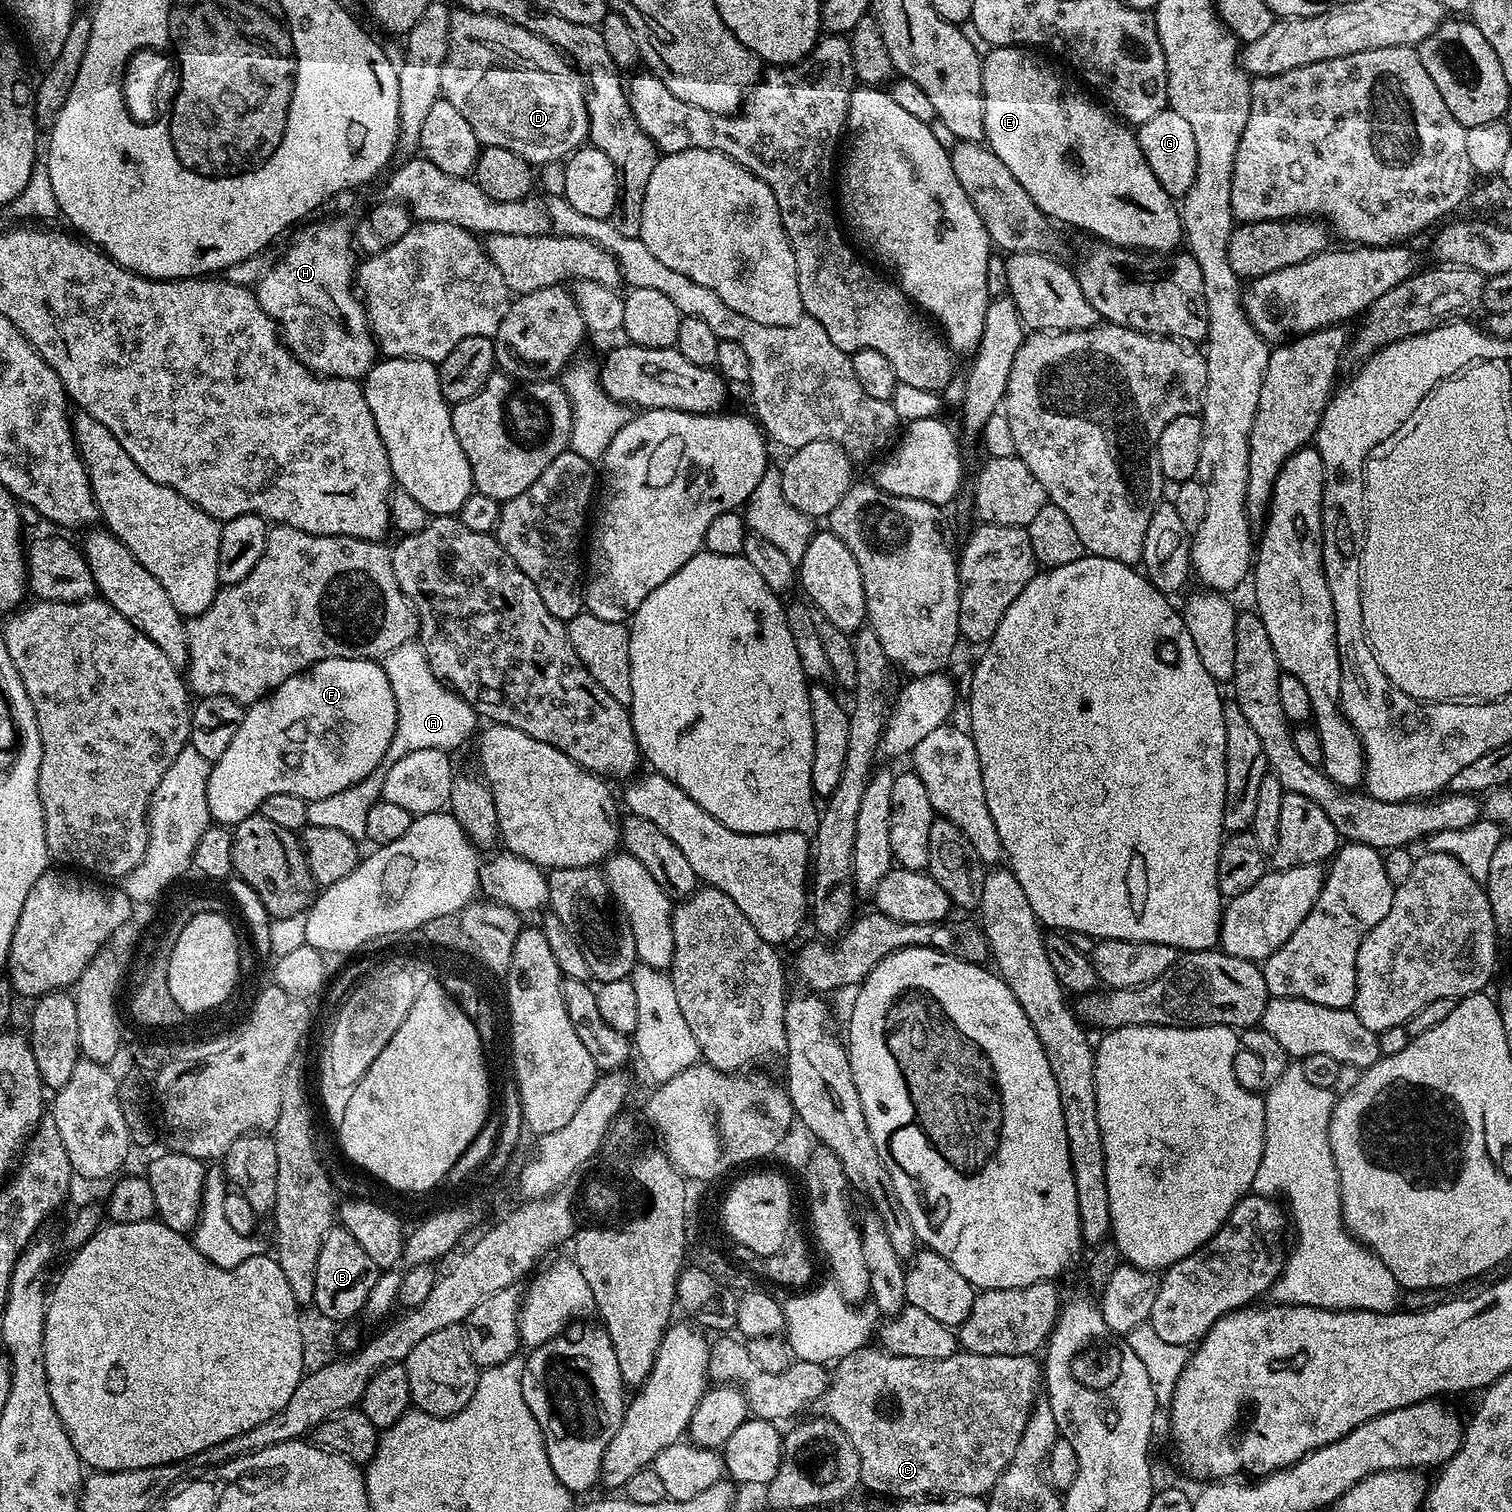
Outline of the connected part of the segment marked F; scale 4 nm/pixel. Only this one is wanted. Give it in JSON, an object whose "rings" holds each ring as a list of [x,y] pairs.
{"rings":[[[326,658],[322,662],[318,662],[314,666],[310,666],[306,671],[299,672],[297,676],[286,678],[286,682],[282,682],[276,689],[274,689],[274,691],[268,693],[265,699],[258,700],[254,704],[247,705],[244,717],[242,718],[242,726],[238,726],[238,734],[234,734],[234,738],[230,742],[230,746],[226,746],[226,751],[222,754],[222,758],[215,760],[209,770],[209,782],[206,786],[206,802],[209,804],[209,814],[211,819],[220,826],[234,826],[238,822],[245,820],[248,816],[257,815],[260,811],[260,807],[262,806],[262,802],[266,802],[266,798],[270,798],[270,794],[298,794],[298,798],[311,802],[322,799],[323,796],[326,795],[326,790],[339,790],[342,788],[347,788],[350,783],[350,777],[348,777],[348,775],[350,775],[351,772],[360,772],[359,774],[372,774],[377,771],[376,767],[378,767],[380,763],[382,763],[381,765],[385,763],[388,755],[388,747],[390,746],[390,742],[394,738],[395,733],[396,703],[394,702],[394,690],[390,690],[390,678],[386,678],[383,663],[374,660],[355,660],[354,658]]]}

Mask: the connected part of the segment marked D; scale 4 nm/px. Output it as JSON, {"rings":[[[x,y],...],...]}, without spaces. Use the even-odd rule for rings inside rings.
{"rings":[[[453,11],[448,26],[448,43],[444,65],[441,66],[440,73],[442,74],[441,97],[448,100],[450,106],[455,106],[462,114],[462,118],[466,118],[466,122],[470,122],[470,130],[474,130],[481,145],[502,146],[502,150],[510,150],[521,156],[523,160],[528,161],[529,164],[539,166],[549,164],[552,160],[563,161],[588,140],[588,98],[583,76],[569,63],[564,53],[557,50],[550,42],[546,42],[538,34],[534,34],[522,26],[511,24],[503,16],[488,16],[485,12]]]}

